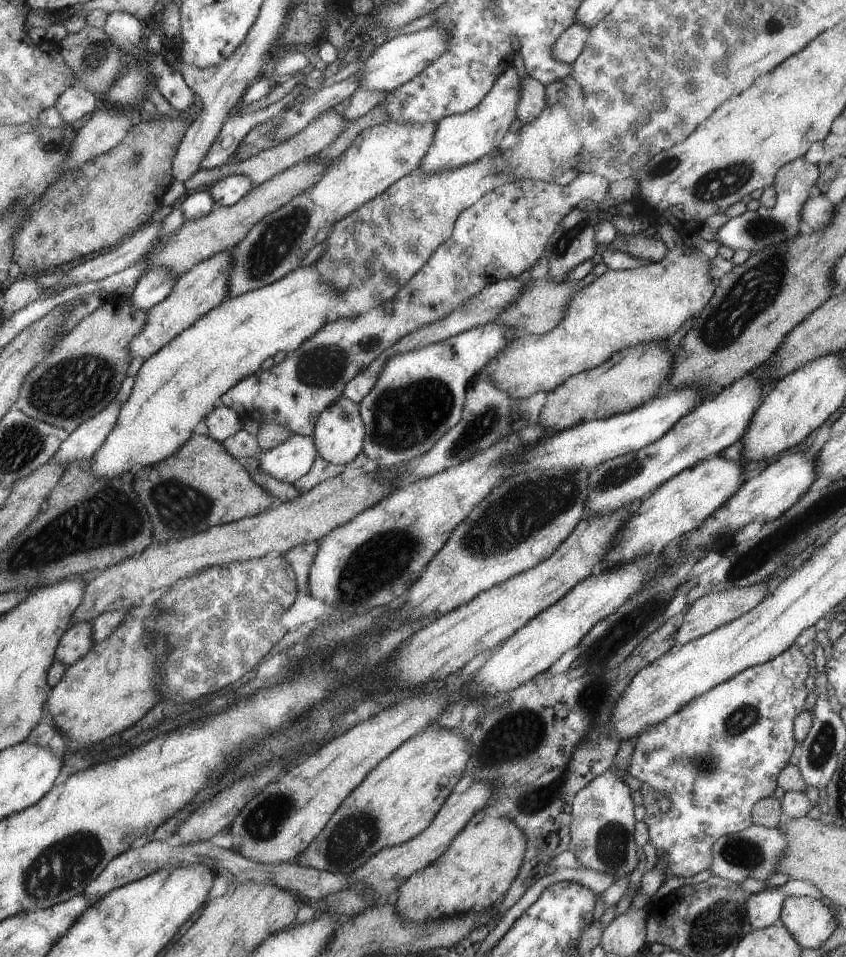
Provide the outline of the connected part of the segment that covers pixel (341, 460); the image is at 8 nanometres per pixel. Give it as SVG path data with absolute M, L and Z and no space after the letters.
M344 397L337 398L335 402L318 414L312 436L318 450L317 456L327 463L343 465L354 461L362 453L365 441L365 424L359 414L358 404Z

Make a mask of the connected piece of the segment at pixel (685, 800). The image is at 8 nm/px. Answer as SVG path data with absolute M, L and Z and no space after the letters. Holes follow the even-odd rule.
M792 645L785 651L780 653L778 657L771 661L766 661L762 665L756 665L754 667L748 667L742 672L734 675L734 677L728 679L716 685L710 689L707 693L700 695L684 705L682 709L672 714L671 717L665 718L663 722L658 722L654 726L647 728L642 734L635 736L634 744L632 745L631 762L627 766L627 774L641 782L640 788L637 790L643 798L643 808L645 808L645 814L643 816L643 822L647 826L647 834L649 835L649 844L655 849L655 862L653 866L657 866L659 862L664 861L666 867L662 874L665 876L665 880L673 877L688 878L692 877L699 872L707 869L712 862L711 846L717 840L717 838L732 834L744 829L747 829L751 824L751 810L753 809L755 802L762 801L765 796L771 797L771 792L775 790L775 780L777 774L782 773L782 769L788 765L788 760L791 754L796 754L798 750L798 743L793 738L793 726L794 719L801 708L803 707L803 700L805 700L805 686L803 686L803 680L807 678L807 670L809 670L809 664L805 660L805 656L801 654L801 650L797 648L797 645ZM655 789L665 791L671 800L672 806L669 806L667 812L660 812L655 800L652 799L652 792Z

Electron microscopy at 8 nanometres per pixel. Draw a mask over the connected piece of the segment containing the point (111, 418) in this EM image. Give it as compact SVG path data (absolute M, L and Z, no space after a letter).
M136 376L126 377L115 401L106 410L103 410L103 413L97 414L92 420L79 426L79 429L75 430L70 438L67 438L67 441L55 454L57 462L61 460L61 462L71 464L75 460L92 460L97 454L97 450L104 446L105 440L117 426L121 410L133 392L135 378Z

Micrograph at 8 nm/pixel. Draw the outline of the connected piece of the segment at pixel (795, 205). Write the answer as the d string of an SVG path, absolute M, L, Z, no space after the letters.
M804 157L795 158L791 162L787 162L777 170L775 178L771 182L771 188L775 190L776 202L771 210L760 209L755 212L752 217L735 216L731 218L715 232L714 240L721 246L727 246L732 251L742 249L749 254L753 254L771 246L771 244L779 244L787 238L793 238L798 234L797 224L799 224L799 210L805 204L805 200L809 198L809 189L815 185L818 178L818 169L815 164L809 164Z

